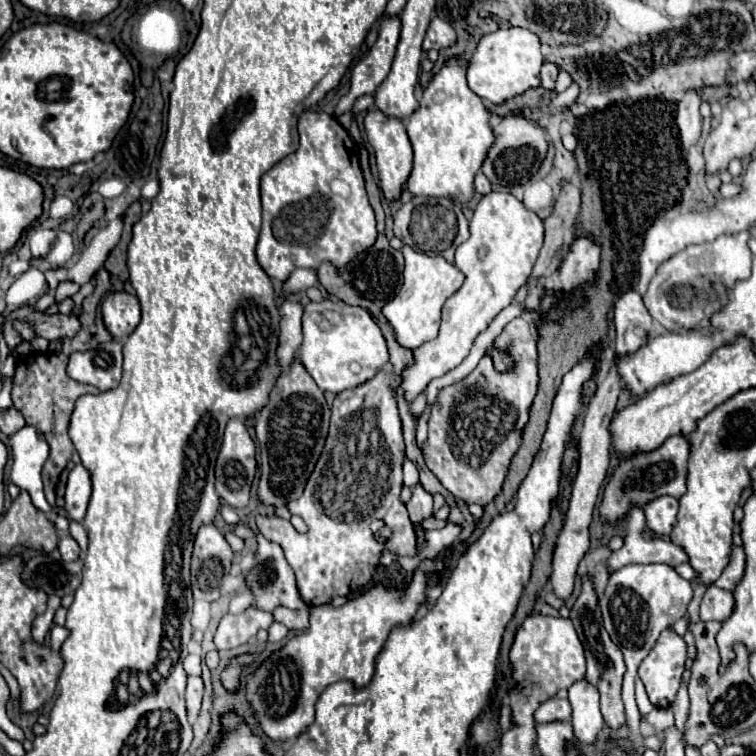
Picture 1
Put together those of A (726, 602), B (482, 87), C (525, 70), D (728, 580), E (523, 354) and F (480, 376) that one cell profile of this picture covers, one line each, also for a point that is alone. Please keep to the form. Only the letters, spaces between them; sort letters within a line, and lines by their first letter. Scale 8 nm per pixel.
A
B C
D
E F

